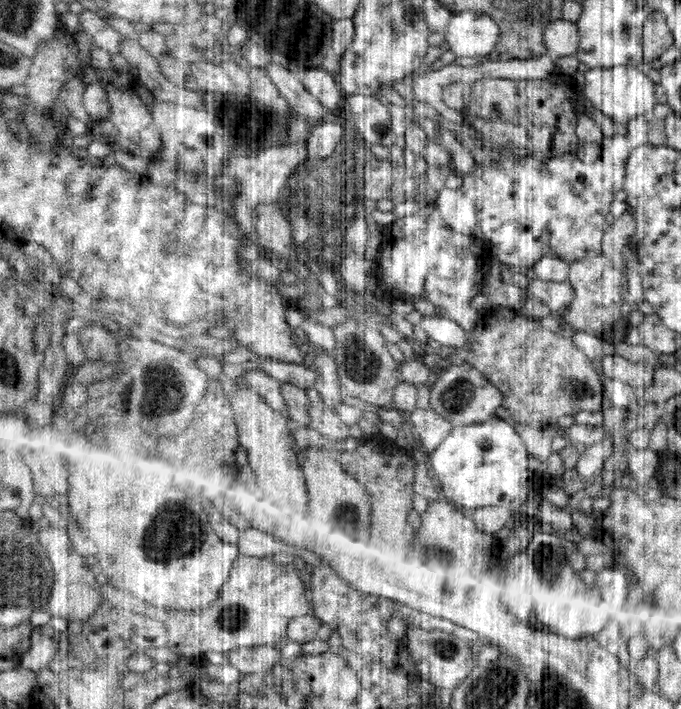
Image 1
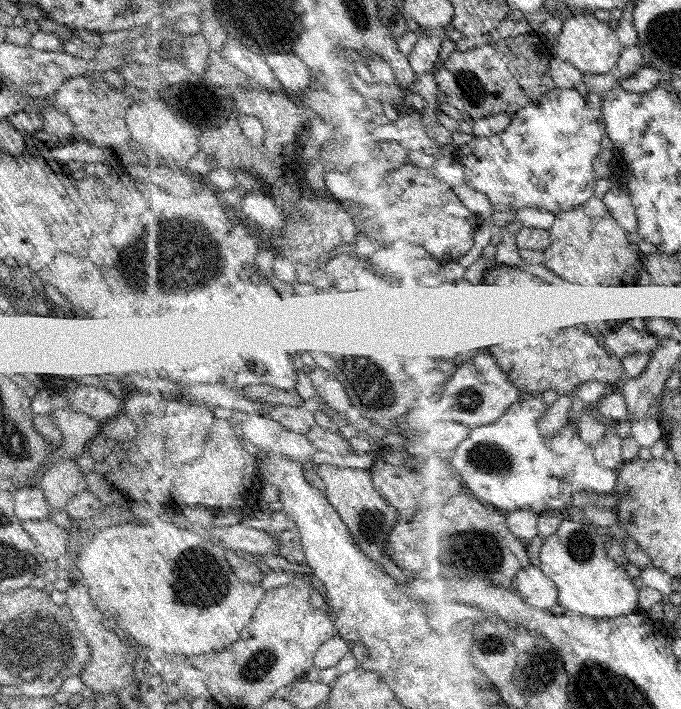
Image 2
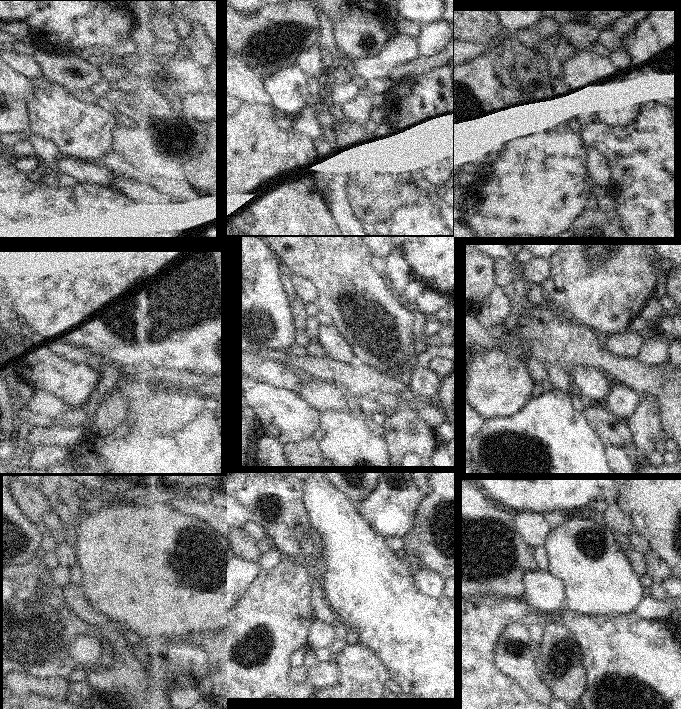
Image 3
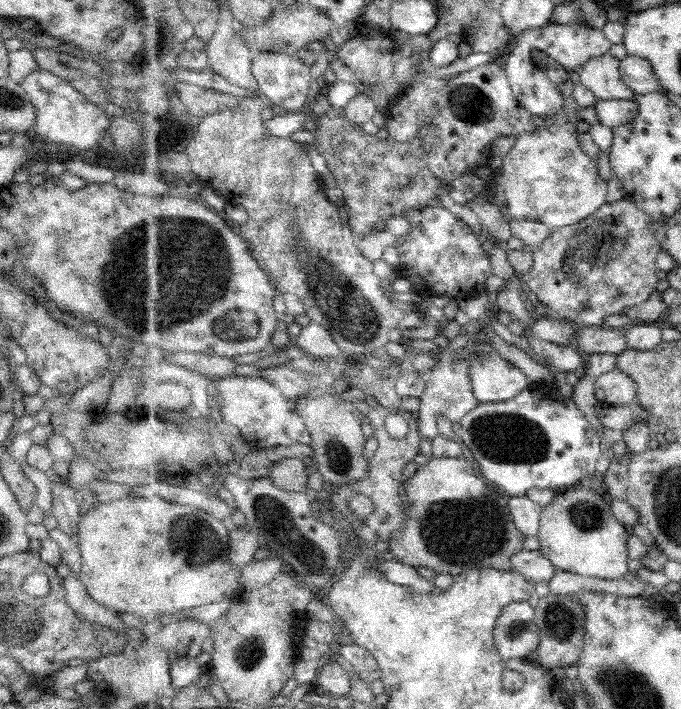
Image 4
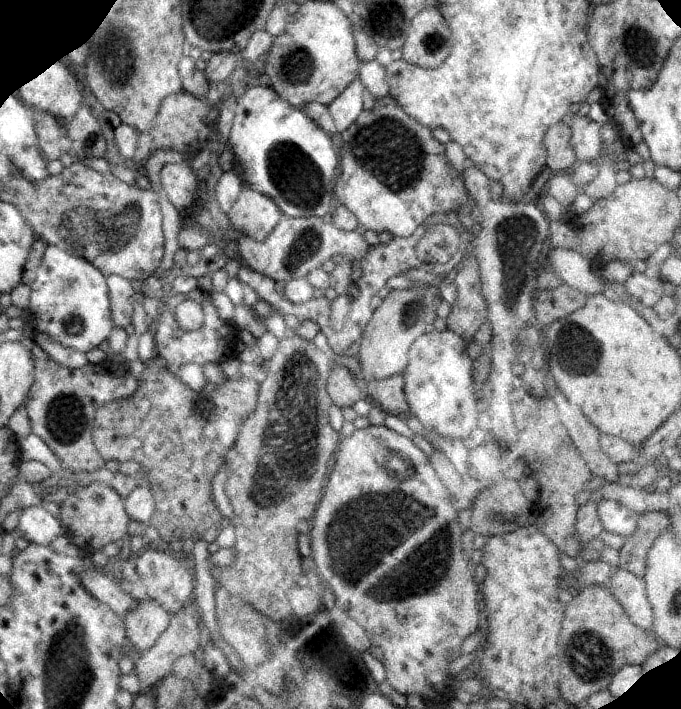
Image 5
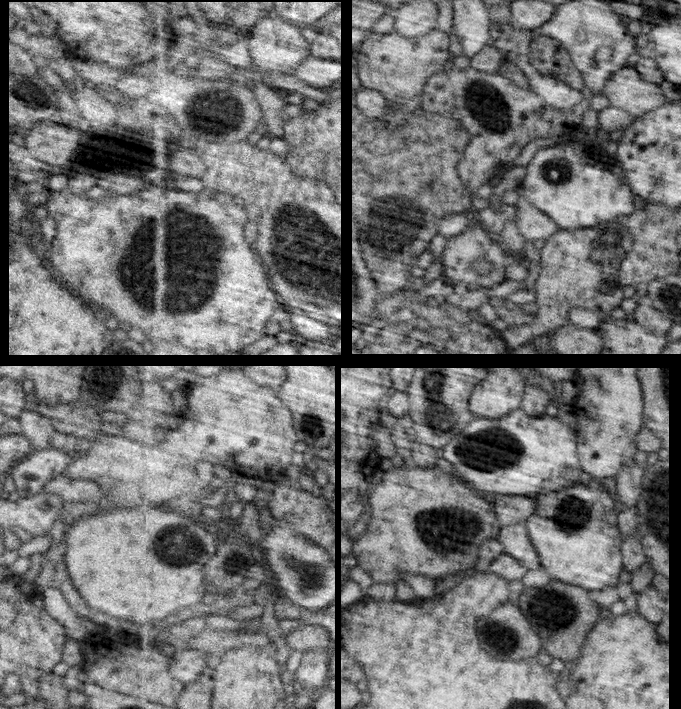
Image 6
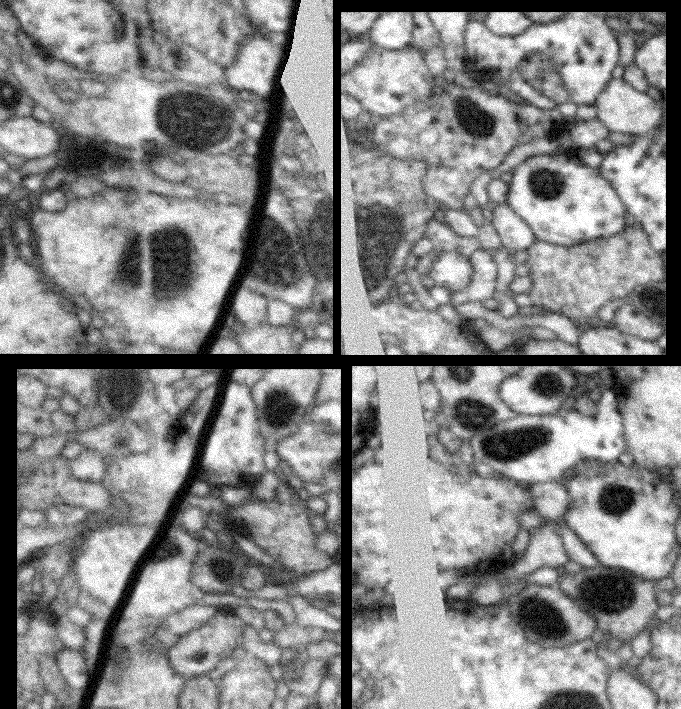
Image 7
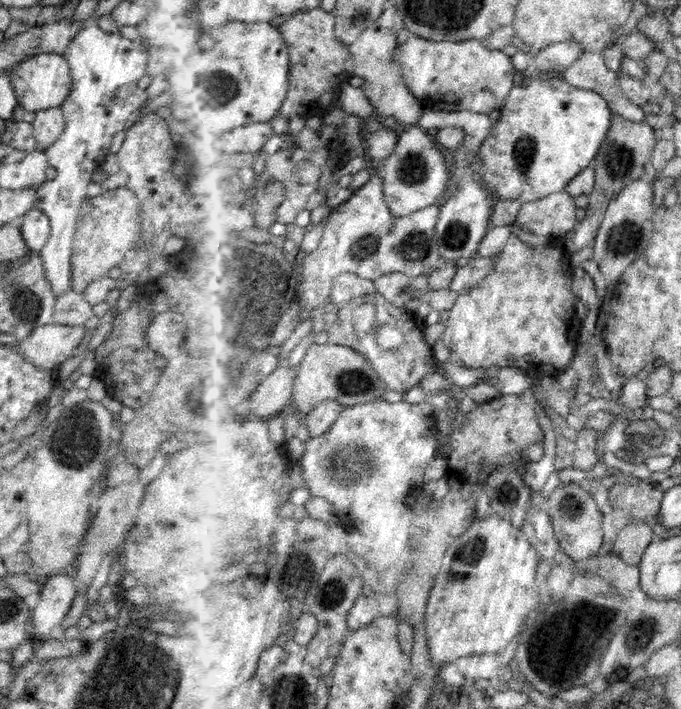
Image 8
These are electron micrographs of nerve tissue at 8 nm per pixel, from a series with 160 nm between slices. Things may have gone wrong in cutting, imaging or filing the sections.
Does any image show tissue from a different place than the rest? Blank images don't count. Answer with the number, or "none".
none

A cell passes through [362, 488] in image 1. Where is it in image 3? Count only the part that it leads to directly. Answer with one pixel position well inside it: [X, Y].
[361, 458]

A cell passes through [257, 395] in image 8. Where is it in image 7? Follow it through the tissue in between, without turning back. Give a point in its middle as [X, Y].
[249, 307]

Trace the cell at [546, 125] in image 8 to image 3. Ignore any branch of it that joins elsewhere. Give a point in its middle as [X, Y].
[599, 579]

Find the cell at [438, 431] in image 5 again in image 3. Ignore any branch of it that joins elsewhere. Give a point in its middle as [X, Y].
[285, 414]

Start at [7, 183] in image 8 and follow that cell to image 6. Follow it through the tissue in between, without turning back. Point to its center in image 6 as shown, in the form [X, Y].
[472, 25]

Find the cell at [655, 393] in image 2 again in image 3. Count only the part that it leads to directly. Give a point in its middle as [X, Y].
[647, 425]

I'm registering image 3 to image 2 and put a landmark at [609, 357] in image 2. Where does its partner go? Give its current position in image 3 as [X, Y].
[618, 354]

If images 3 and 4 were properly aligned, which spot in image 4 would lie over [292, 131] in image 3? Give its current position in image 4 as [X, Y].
[288, 126]

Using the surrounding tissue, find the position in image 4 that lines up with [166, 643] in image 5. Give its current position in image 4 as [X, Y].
[235, 34]

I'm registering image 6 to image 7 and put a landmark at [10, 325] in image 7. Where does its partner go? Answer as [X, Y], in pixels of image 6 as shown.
[30, 322]

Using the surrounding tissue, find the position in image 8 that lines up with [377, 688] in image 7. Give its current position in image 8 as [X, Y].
[666, 366]

